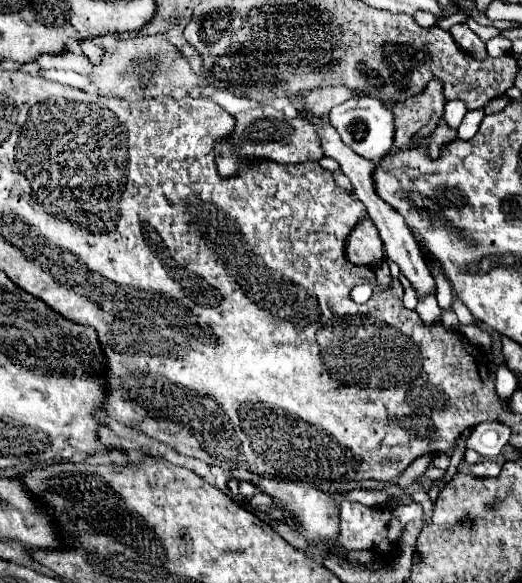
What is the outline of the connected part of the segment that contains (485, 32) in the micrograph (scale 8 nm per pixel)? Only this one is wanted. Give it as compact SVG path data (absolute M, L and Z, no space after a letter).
M467 18L467 24L469 24L469 28L477 34L477 36L481 36L481 40L483 42L487 42L489 38L495 38L495 36L499 36L499 30L497 28L489 28L489 26L479 26L473 18Z

